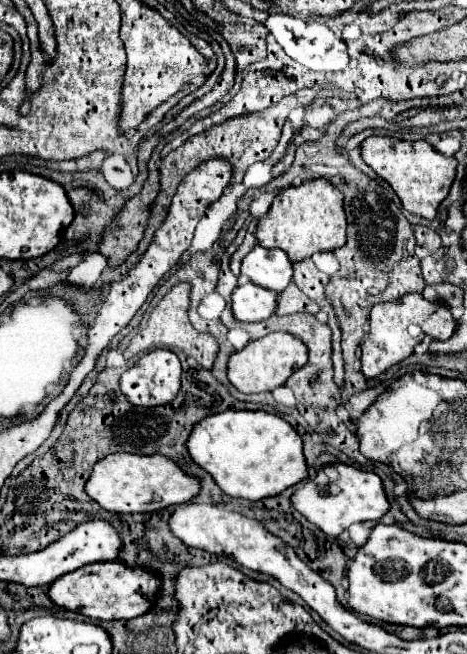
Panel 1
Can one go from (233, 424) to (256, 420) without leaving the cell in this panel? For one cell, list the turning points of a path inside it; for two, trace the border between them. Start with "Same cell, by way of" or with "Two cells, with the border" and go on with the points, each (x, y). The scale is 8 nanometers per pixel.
Same cell, by way of (245, 420)

